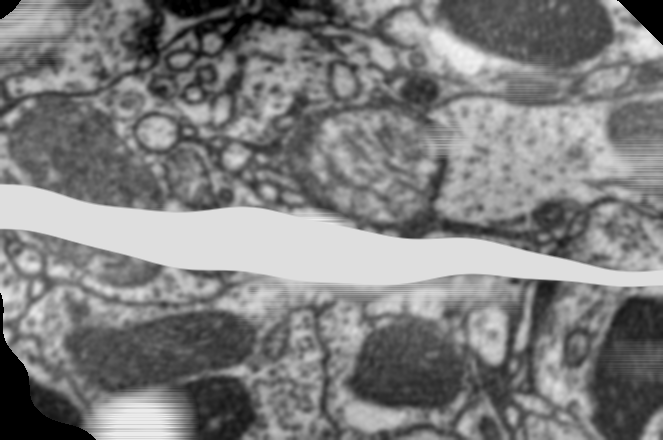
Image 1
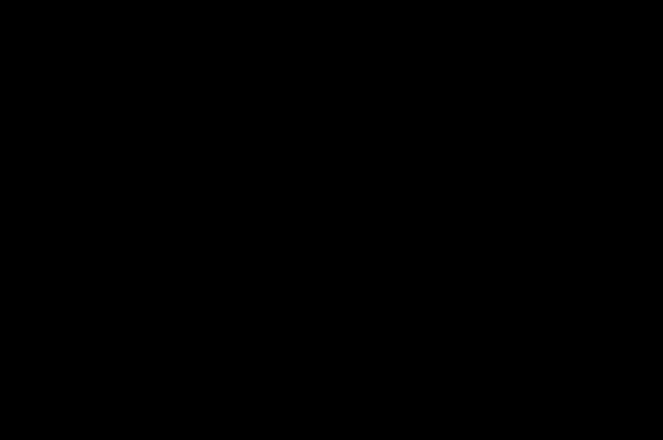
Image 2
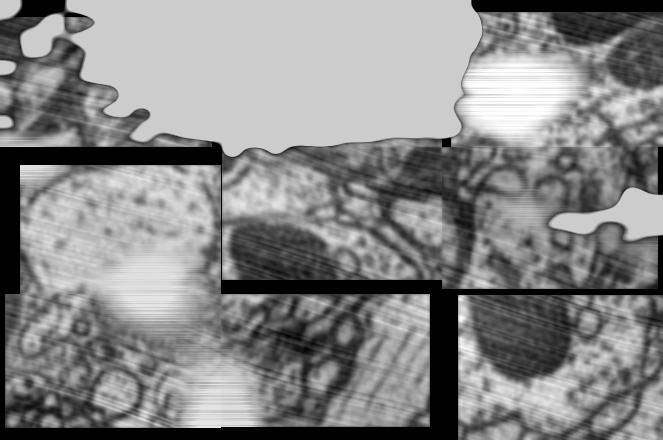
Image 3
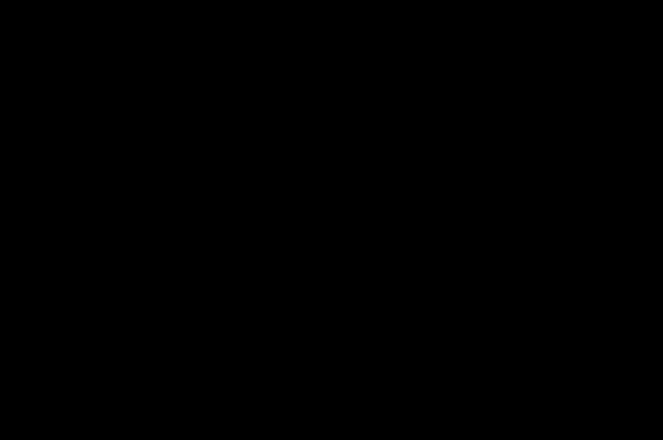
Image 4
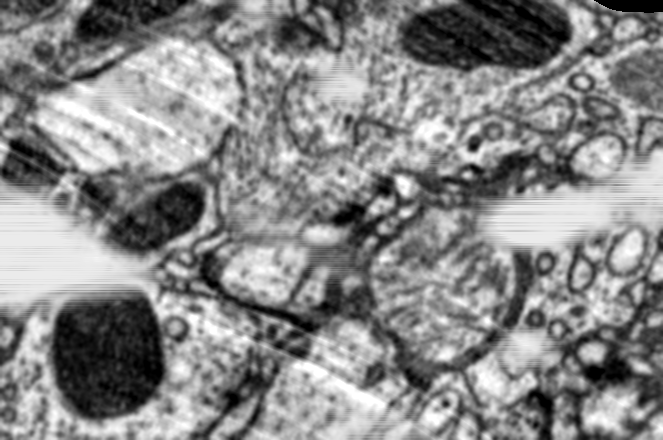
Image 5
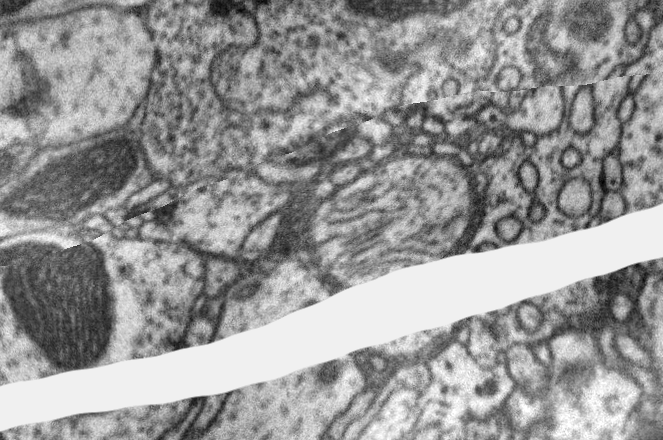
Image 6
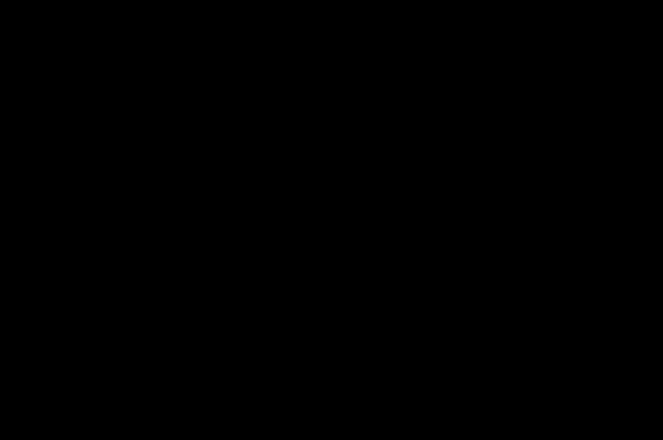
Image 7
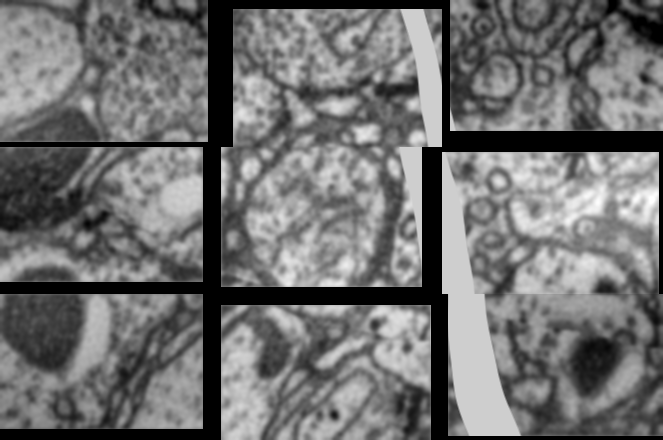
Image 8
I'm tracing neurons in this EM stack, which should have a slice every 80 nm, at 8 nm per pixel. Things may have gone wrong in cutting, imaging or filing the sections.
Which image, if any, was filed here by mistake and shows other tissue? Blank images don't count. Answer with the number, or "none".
none

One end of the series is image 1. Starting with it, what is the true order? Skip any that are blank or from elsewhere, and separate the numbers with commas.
1, 3, 5, 6, 8

